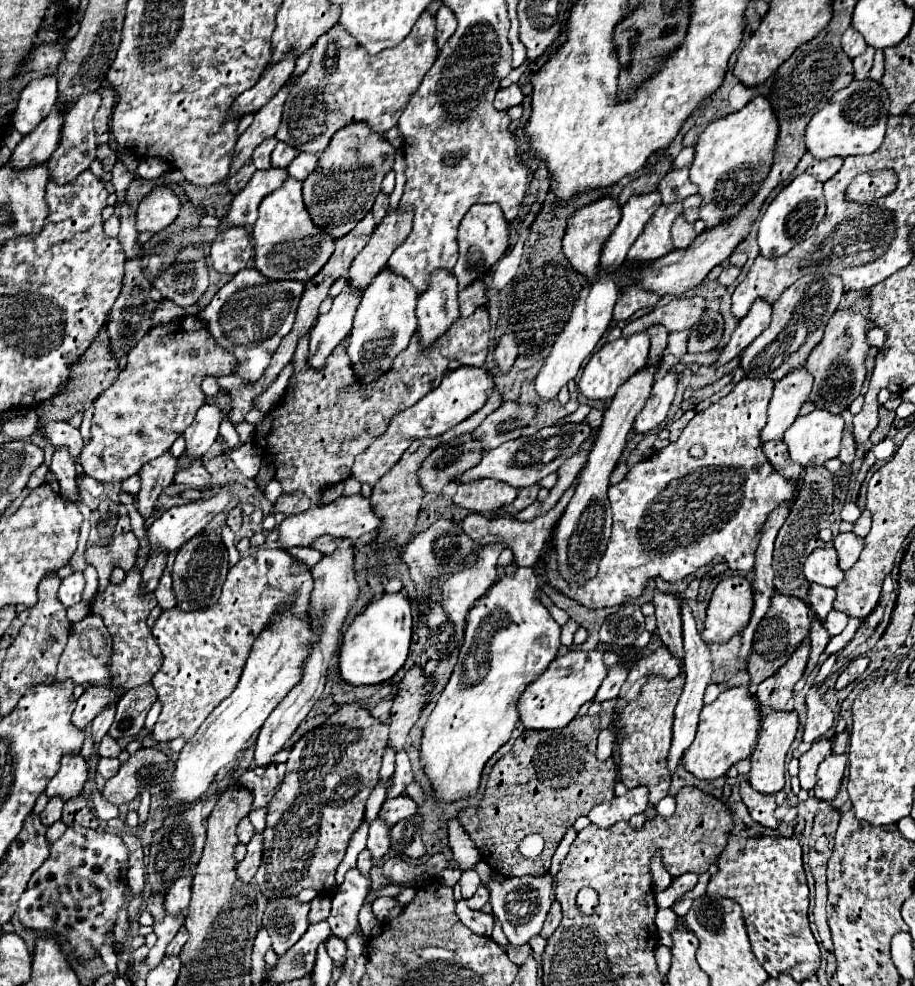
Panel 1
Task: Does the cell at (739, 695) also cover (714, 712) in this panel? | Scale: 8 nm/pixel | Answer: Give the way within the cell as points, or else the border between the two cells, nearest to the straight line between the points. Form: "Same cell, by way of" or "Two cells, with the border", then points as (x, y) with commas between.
Same cell, by way of (725, 704)

